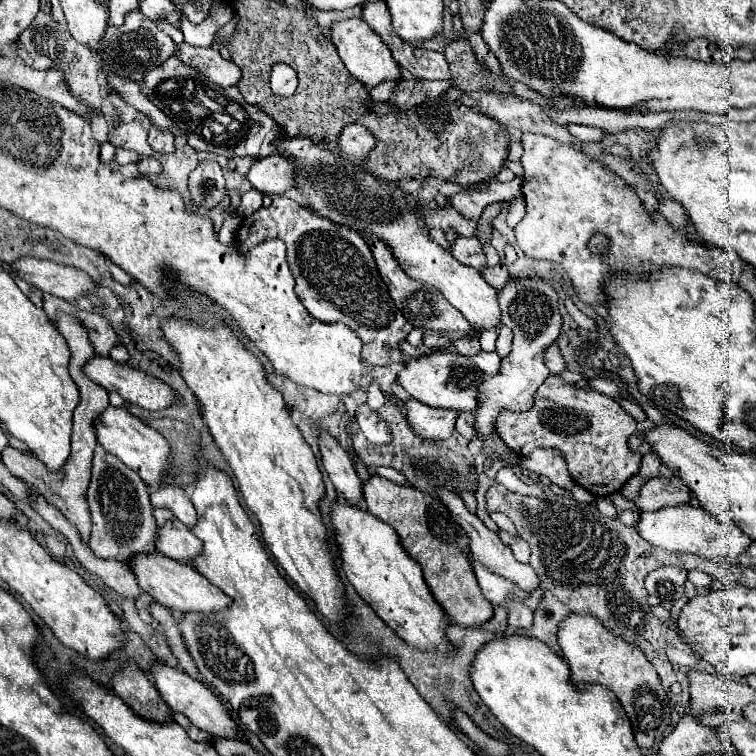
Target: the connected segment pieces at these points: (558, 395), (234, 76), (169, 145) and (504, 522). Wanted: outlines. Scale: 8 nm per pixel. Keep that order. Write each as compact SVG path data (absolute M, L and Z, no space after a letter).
M550 374L542 382L542 386L536 390L534 406L530 410L526 410L526 412L504 410L504 412L500 412L500 416L496 420L496 432L506 442L506 446L510 450L514 450L518 456L528 456L534 448L542 448L542 446L558 448L566 458L566 466L568 466L568 472L574 478L574 482L580 484L582 488L586 488L594 496L610 496L614 492L620 492L624 482L640 470L642 456L632 452L628 446L628 438L636 432L636 426L638 426L638 422L614 398L600 394L592 388L584 390L584 388L566 384L566 382L562 382L562 378L558 374Z
M182 44L178 56L180 60L184 60L184 64L196 68L198 72L204 72L204 76L208 76L218 86L236 86L242 78L242 70L232 60L224 60L212 46L194 48L190 44Z
M150 126L150 130L148 130L148 144L158 154L174 152L174 136L172 136L172 132L160 130L158 126Z
M493 512L490 514L490 516L492 517L493 521L497 524L500 530L505 530L516 538L520 537L514 527L514 524L506 515L502 513Z

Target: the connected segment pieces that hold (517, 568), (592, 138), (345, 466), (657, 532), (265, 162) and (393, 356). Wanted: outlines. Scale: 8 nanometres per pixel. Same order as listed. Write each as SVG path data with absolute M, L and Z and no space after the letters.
M440 490L440 492L438 492L438 498L444 500L444 504L448 504L448 510L452 512L452 516L456 516L456 522L458 522L458 524L466 530L466 534L470 536L470 540L472 540L472 542L470 542L472 558L474 558L476 562L480 562L482 566L486 566L490 572L494 572L494 574L498 574L498 576L502 576L502 578L514 582L514 584L516 584L520 590L524 590L526 594L532 594L532 592L540 586L540 578L538 578L538 574L534 572L534 568L532 568L530 564L518 562L518 560L514 558L512 550L502 544L500 536L498 536L496 532L488 530L488 528L484 526L484 522L482 522L478 516L474 516L472 512L466 510L466 506L464 506L464 502L462 502L460 496L456 496L456 494L446 494L444 490Z
M570 124L570 132L578 142L600 142L606 132L602 128L592 128L592 126L584 126L584 124Z
M326 432L320 436L320 452L322 452L322 466L328 472L330 480L334 482L338 494L348 504L356 506L364 496L362 480L358 478L348 452Z
M690 504L660 508L656 512L642 512L642 520L636 526L636 530L644 534L644 540L648 540L652 546L660 546L668 552L692 552L714 560L726 556L738 556L746 552L746 546L752 542L732 520L718 520L704 508Z
M268 156L268 158L256 160L246 178L252 184L252 188L268 196L284 194L286 190L296 186L294 184L294 164L292 160L284 156Z
M274 196L272 206L260 208L244 218L238 228L238 244L244 252L268 238L280 238L286 242L288 264L296 278L296 294L316 320L344 322L352 328L362 340L362 358L370 366L388 366L404 360L400 344L406 340L412 326L394 306L384 280L380 278L378 282L378 268L372 250L360 232L316 216L296 200Z

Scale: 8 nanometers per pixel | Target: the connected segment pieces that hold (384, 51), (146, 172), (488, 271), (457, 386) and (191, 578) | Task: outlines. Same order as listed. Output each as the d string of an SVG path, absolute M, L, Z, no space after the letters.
M362 18L336 22L332 26L330 40L334 42L334 46L336 46L342 62L350 70L350 74L354 78L358 78L362 84L366 84L368 88L374 88L376 84L386 82L386 80L396 82L400 78L400 66L396 66L396 60L392 58L390 48L380 40L380 36L376 32L372 32L372 28Z
M142 158L136 162L136 168L142 176L154 176L154 174L160 174L160 170L162 170L162 166L156 158Z
M500 262L500 264L496 264L494 268L482 268L482 276L486 278L486 282L494 288L500 288L500 286L504 286L504 280L508 280L508 270L506 270L506 264L504 262Z
M436 350L434 354L428 354L424 358L410 360L406 362L406 368L398 374L398 384L402 384L412 398L434 408L450 408L458 412L474 412L478 408L478 394L482 382L484 372L472 362L472 358L448 350Z
M140 554L132 560L132 572L136 576L138 586L156 598L162 606L170 610L180 610L180 612L202 612L202 614L214 614L232 604L232 598L226 596L218 586L212 582L204 580L204 576L186 562L168 558L164 554Z

